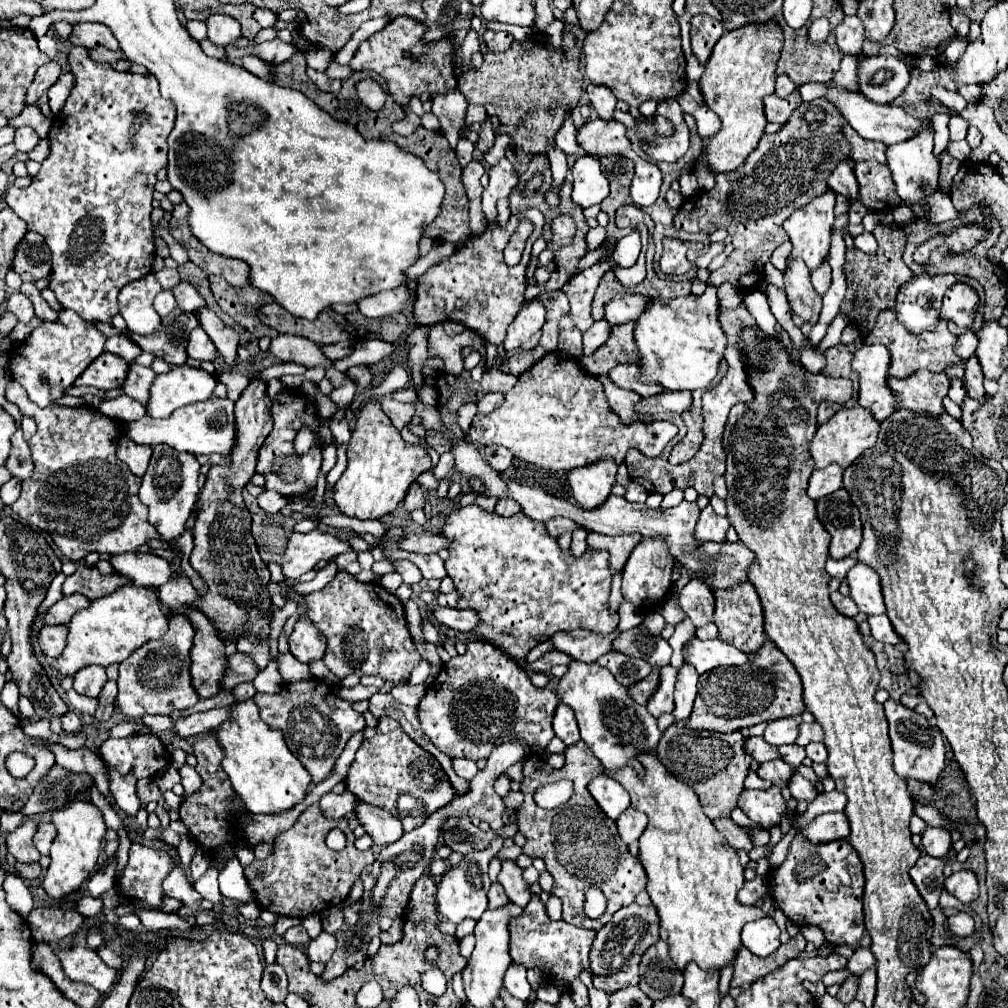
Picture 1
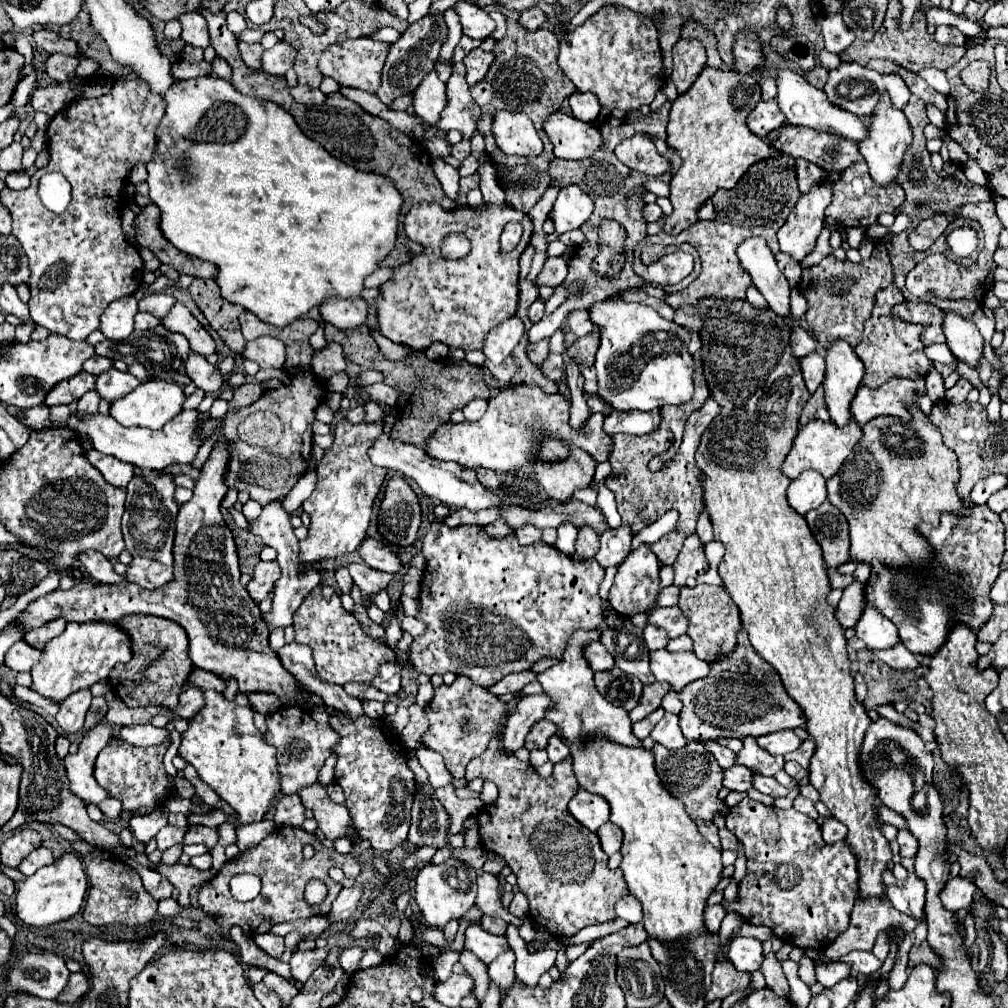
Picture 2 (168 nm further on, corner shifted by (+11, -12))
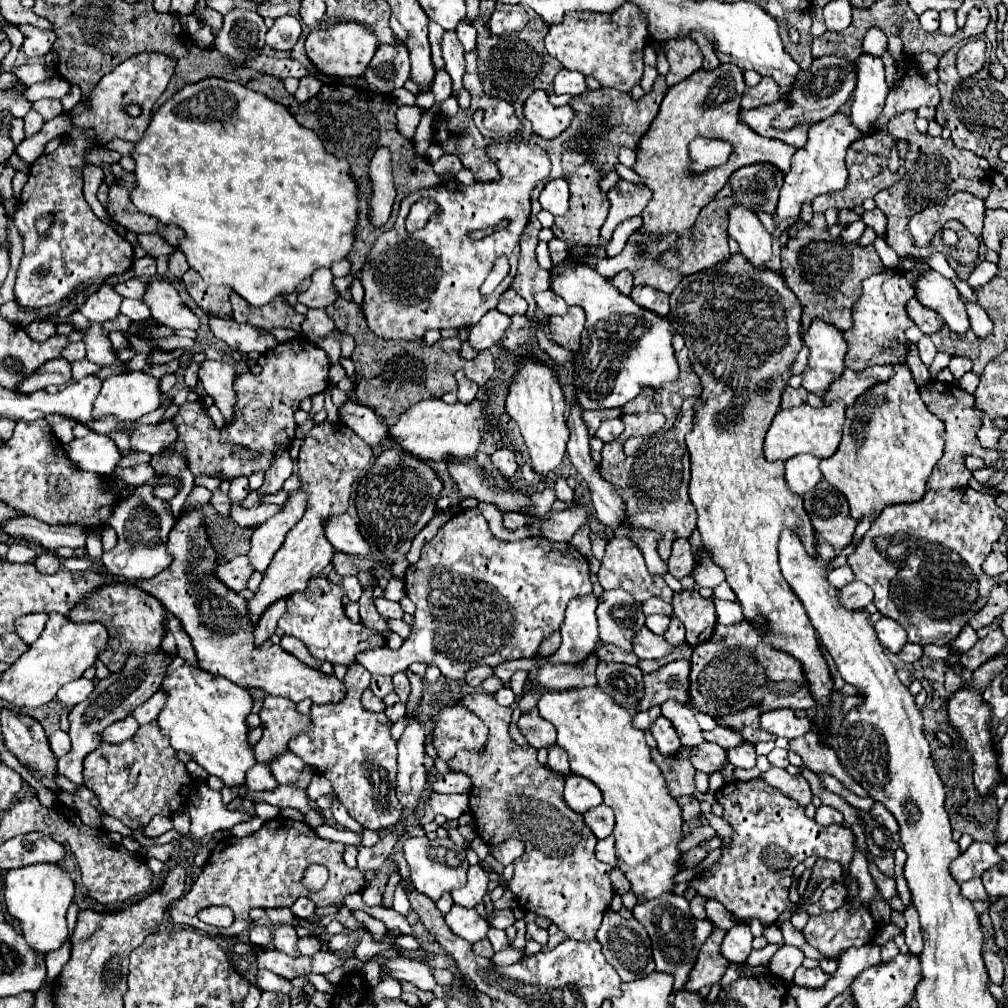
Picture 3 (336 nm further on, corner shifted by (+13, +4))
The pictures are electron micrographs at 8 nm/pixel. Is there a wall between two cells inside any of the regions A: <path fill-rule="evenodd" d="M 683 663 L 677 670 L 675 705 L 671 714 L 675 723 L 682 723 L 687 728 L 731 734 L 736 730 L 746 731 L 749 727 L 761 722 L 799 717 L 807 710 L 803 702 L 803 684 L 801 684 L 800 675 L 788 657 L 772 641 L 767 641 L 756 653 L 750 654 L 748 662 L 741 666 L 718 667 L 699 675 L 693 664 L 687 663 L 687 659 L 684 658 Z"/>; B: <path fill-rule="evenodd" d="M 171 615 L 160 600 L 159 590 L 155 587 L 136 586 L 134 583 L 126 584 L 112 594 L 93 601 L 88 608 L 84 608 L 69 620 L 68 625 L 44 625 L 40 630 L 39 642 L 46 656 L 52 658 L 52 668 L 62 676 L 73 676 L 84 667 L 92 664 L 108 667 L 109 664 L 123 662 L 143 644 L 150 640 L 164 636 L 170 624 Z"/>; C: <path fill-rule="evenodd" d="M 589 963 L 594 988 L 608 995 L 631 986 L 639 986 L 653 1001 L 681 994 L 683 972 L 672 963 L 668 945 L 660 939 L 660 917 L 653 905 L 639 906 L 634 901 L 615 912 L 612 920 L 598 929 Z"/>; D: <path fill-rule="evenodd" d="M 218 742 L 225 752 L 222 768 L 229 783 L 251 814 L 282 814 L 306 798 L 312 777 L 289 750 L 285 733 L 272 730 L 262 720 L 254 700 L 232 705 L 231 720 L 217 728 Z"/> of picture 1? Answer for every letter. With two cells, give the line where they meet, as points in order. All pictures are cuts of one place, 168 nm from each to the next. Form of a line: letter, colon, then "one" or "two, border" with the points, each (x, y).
A: two, border (699, 675), (691, 711), (681, 722)
B: two, border (67, 625), (68, 632), (63, 649), (58, 656), (52, 659)
C: two, border (659, 939), (640, 957), (638, 985)
D: one

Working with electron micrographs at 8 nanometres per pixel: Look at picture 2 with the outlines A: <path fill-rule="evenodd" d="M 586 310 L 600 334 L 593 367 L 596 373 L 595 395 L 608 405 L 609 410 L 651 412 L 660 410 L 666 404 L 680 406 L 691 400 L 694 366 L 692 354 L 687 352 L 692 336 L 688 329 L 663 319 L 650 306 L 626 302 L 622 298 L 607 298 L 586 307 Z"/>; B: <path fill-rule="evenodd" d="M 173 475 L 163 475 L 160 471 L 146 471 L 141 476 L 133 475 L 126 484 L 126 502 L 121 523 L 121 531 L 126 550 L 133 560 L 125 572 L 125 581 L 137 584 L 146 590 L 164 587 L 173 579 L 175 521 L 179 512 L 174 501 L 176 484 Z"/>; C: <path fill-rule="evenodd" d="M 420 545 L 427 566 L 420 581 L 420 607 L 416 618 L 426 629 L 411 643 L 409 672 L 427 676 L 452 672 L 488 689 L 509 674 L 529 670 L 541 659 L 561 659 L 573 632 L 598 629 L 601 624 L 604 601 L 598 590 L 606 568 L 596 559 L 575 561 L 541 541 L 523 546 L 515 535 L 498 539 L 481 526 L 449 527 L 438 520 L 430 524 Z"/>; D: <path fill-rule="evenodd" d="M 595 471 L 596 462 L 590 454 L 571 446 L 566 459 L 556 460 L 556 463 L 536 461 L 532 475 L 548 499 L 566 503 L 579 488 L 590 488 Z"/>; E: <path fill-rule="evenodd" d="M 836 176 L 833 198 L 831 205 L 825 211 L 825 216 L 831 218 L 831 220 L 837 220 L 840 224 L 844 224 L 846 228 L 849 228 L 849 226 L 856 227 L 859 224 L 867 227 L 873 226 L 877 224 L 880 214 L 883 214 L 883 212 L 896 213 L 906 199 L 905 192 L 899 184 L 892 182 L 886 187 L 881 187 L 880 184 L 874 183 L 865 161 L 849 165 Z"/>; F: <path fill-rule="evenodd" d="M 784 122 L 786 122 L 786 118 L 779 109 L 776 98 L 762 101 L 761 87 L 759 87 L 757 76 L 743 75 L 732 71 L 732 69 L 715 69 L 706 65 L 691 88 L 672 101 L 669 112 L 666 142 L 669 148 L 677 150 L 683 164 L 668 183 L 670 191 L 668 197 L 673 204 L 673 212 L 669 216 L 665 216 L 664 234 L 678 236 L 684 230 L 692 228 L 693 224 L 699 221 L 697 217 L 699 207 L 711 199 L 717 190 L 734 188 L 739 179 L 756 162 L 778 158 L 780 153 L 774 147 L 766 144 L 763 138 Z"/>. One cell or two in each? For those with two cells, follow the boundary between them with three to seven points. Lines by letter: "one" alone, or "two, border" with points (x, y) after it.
A: one
B: one
C: one
D: one
E: one
F: two, border (761, 101), (748, 113), (745, 122), (762, 139)

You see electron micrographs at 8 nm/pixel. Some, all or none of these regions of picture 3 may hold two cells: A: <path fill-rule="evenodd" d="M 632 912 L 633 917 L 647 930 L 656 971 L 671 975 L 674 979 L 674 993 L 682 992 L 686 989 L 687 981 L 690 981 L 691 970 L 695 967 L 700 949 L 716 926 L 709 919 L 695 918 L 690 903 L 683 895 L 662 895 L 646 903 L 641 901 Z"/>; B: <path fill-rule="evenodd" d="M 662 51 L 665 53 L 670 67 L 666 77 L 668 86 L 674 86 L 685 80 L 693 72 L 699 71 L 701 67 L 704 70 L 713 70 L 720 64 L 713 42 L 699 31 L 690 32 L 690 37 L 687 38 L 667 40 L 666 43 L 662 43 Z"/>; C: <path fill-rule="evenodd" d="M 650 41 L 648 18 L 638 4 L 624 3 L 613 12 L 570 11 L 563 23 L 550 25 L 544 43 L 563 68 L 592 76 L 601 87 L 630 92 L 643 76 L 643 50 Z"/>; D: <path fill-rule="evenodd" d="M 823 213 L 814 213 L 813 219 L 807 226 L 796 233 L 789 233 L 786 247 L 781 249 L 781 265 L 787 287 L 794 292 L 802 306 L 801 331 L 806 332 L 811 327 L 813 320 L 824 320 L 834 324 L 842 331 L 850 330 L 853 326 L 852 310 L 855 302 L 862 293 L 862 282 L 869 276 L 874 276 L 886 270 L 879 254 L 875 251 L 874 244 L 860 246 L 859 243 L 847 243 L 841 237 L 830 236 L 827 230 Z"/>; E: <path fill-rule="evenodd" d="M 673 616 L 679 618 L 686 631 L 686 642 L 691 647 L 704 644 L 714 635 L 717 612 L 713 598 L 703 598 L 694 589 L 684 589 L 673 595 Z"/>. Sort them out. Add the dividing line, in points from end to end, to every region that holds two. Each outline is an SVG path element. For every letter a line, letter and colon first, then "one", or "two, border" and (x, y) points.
A: one
B: two, border (690, 36), (699, 46), (702, 66)
C: one
D: one
E: one

